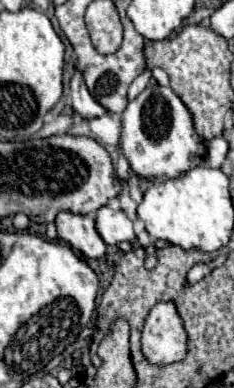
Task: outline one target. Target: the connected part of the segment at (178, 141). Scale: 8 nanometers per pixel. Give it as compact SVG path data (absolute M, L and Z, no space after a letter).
M149 85L137 99L129 101L123 111L121 149L139 177L179 177L185 171L205 161L207 149L203 139L195 133L193 117L171 87Z

